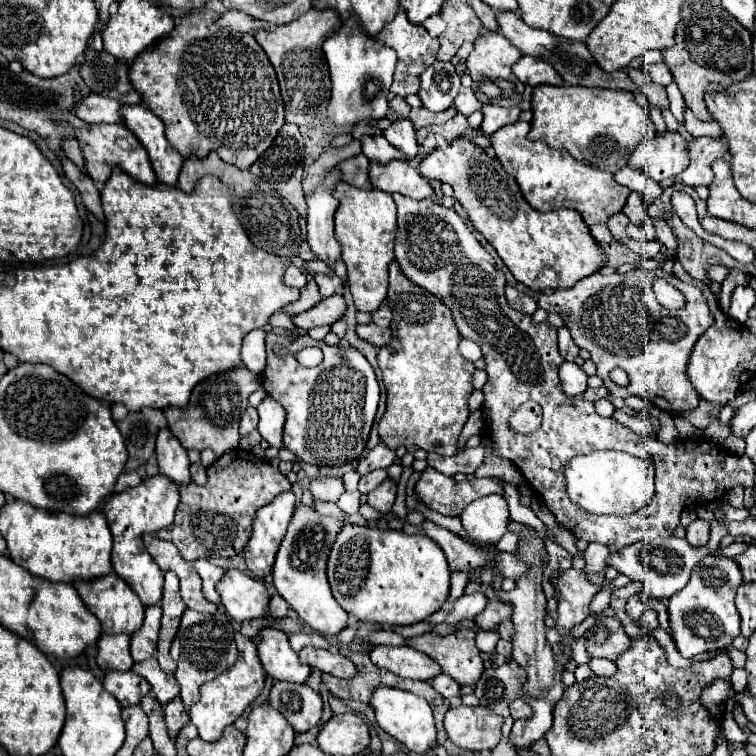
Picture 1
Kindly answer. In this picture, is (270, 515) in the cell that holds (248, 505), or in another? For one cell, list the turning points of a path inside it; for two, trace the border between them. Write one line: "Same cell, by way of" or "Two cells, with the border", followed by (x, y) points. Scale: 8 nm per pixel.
Two cells, with the border (241, 554), (252, 538), (254, 519), (258, 509), (274, 501), (278, 495), (292, 490)

